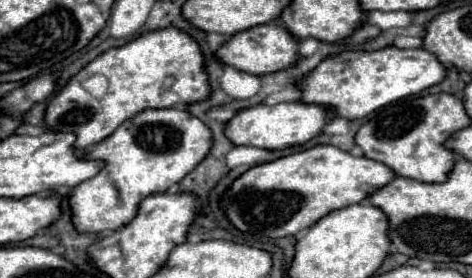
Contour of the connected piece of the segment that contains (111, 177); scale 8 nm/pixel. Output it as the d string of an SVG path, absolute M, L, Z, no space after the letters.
M145 109L125 121L115 133L87 151L87 157L99 157L107 165L91 181L77 185L69 197L77 231L109 233L127 225L137 215L141 199L169 191L207 157L211 145L211 129L187 109Z

